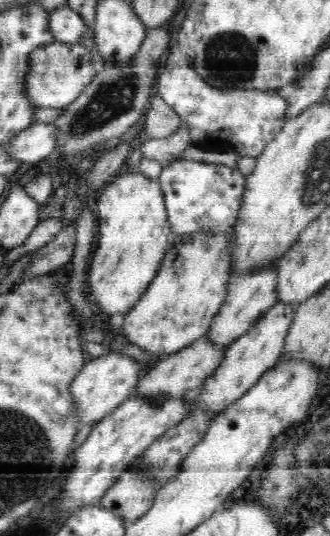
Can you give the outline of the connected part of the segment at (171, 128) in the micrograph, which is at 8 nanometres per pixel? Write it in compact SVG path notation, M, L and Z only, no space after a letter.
M160 95L150 98L150 108L144 122L147 139L171 137L180 128L180 122L181 117Z

